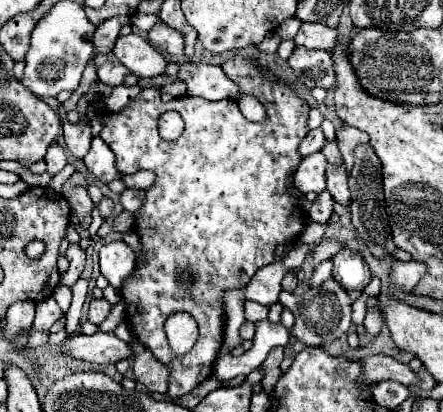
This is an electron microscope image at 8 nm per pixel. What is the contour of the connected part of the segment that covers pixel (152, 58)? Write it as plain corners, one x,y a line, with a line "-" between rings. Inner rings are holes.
137,34
119,36
113,48
115,58
137,78
153,78
165,72
169,60

